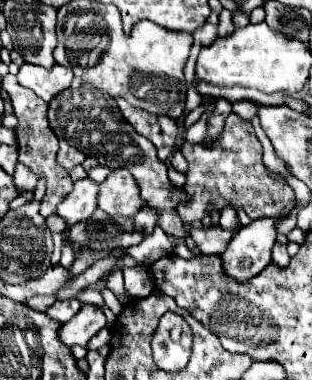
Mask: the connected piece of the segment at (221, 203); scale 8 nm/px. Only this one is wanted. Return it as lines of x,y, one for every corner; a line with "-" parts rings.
231,112
227,116
227,126
219,134
217,142
211,142
211,146
185,142
181,146
181,152
189,162
189,170
185,174
187,182
183,186
187,202
181,202
175,208
181,220
193,222
211,218
211,208
221,212
225,206
245,210
251,220
259,220
263,216
283,216
293,210
295,194
289,186
277,184
265,172
261,160
261,142
253,134
253,126
249,120
243,120

